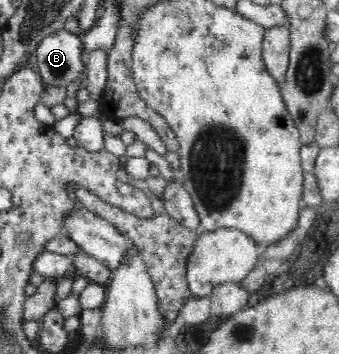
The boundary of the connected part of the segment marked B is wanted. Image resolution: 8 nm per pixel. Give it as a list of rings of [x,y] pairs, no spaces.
[[[65,28],[44,35],[34,49],[36,69],[45,84],[63,84],[66,87],[75,78],[83,76],[85,65],[80,61],[81,40]]]

